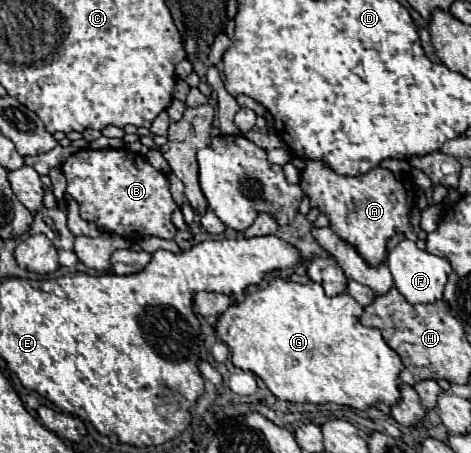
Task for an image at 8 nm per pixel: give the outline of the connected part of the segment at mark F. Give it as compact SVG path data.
M402 240L400 244L396 244L396 248L390 250L390 254L388 254L388 268L390 268L392 276L394 276L394 286L412 304L440 300L444 284L448 280L448 274L452 272L448 260L444 260L440 256L432 256L432 254L420 250L416 246L416 242L412 242L412 240Z

